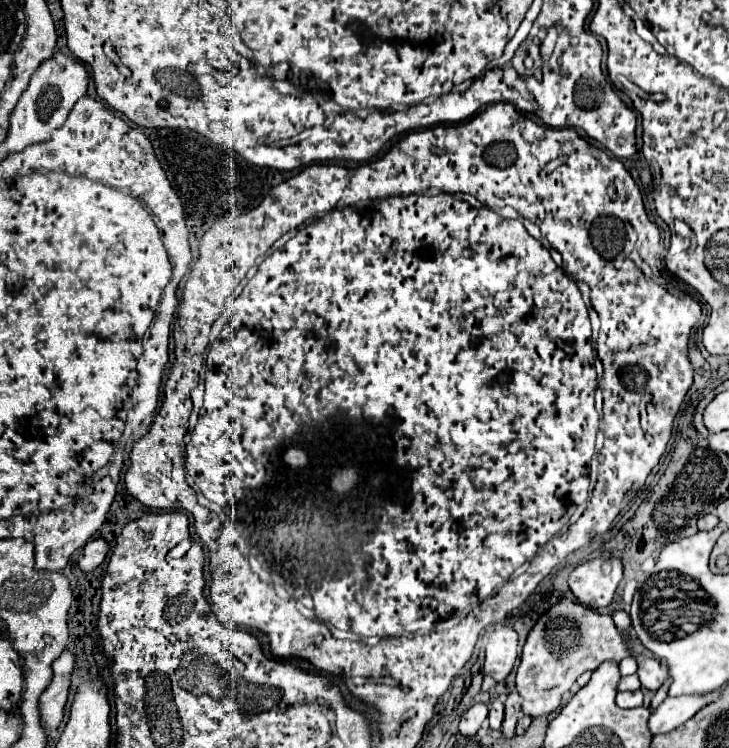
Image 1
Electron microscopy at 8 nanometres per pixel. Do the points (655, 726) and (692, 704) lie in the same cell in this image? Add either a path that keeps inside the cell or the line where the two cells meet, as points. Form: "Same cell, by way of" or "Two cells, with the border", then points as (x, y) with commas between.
Same cell, by way of (657, 723)

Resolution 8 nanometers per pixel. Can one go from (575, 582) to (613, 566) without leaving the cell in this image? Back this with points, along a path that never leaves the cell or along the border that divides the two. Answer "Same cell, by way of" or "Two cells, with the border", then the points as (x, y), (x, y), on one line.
Same cell, by way of (612, 584)

